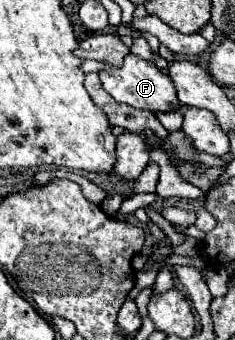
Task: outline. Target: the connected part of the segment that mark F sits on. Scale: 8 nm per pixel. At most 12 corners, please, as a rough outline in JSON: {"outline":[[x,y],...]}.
{"outline":[[126,55],[100,71],[120,103],[152,113],[178,111],[172,79]]}

